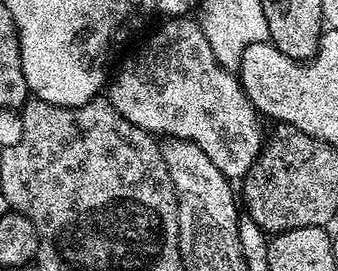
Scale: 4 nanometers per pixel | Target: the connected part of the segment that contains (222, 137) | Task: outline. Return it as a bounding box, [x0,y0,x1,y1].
[106,17,262,181]

